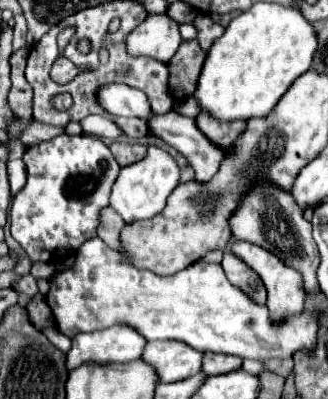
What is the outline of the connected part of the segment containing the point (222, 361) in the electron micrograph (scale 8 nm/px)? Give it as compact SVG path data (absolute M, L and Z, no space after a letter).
M203 353L203 373L221 375L241 367L241 357L225 357L219 353Z

